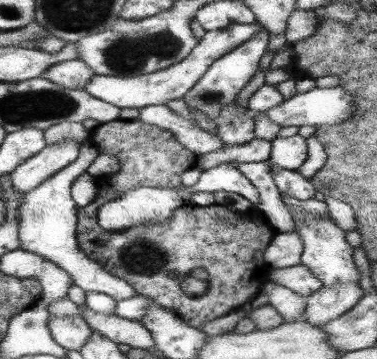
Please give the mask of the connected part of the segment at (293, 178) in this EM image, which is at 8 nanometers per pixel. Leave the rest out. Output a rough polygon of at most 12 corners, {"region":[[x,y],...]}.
{"region":[[269,159],[273,181],[282,194],[303,202],[315,187],[297,171],[279,168]]}

